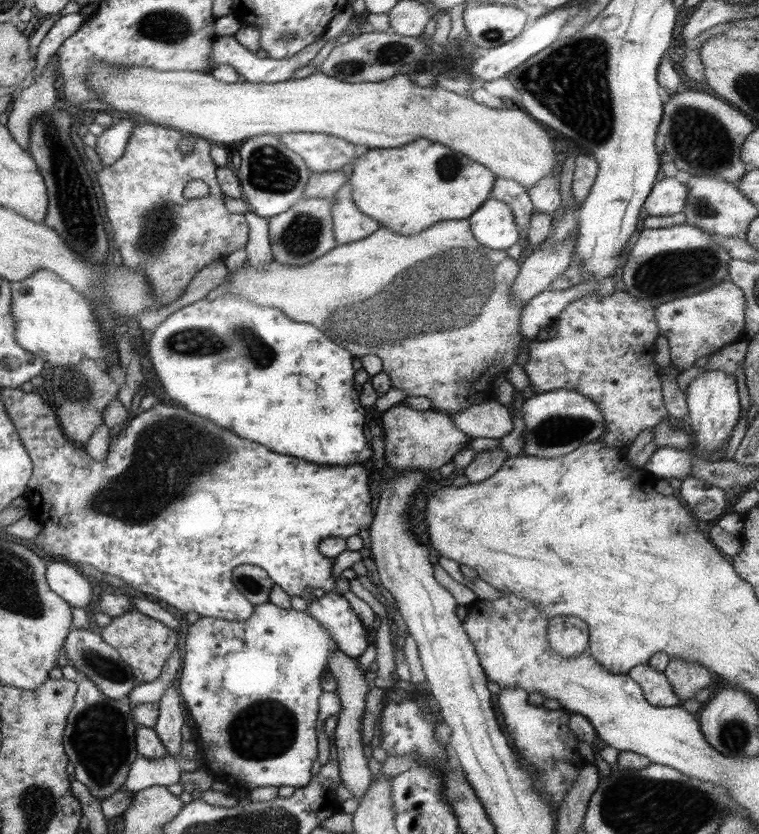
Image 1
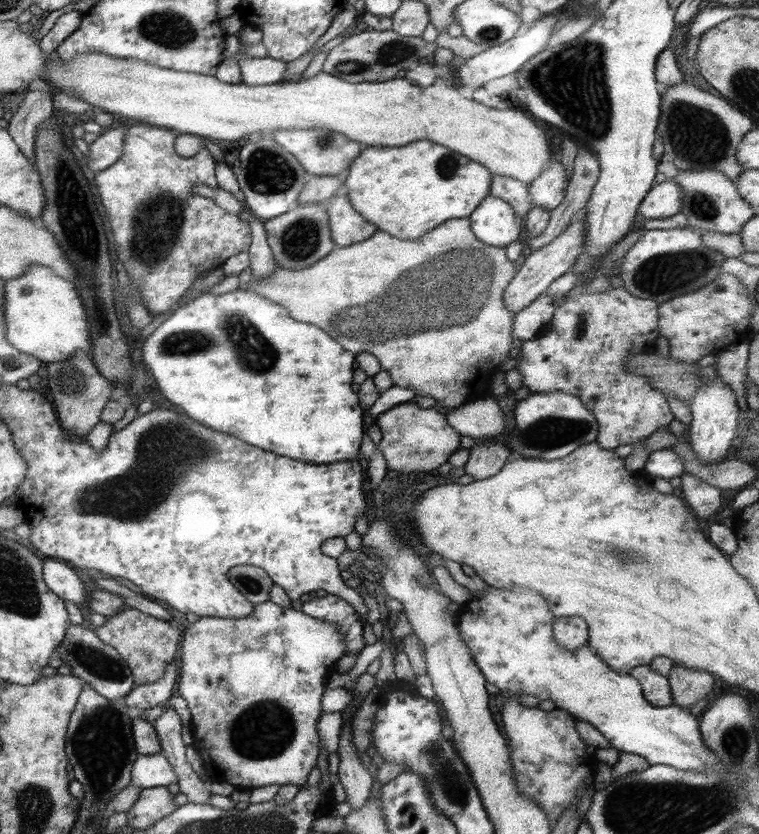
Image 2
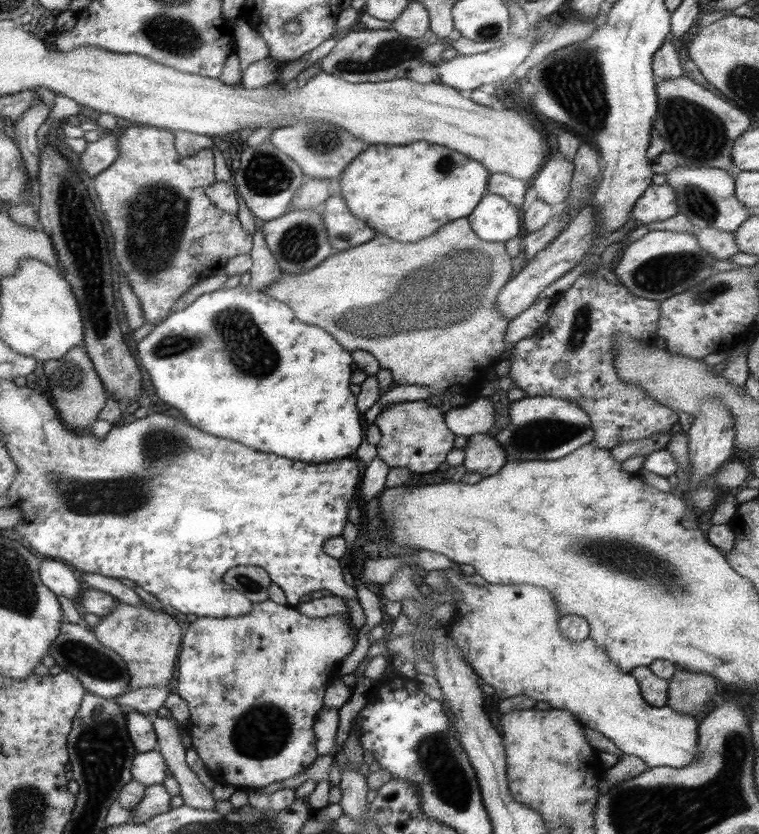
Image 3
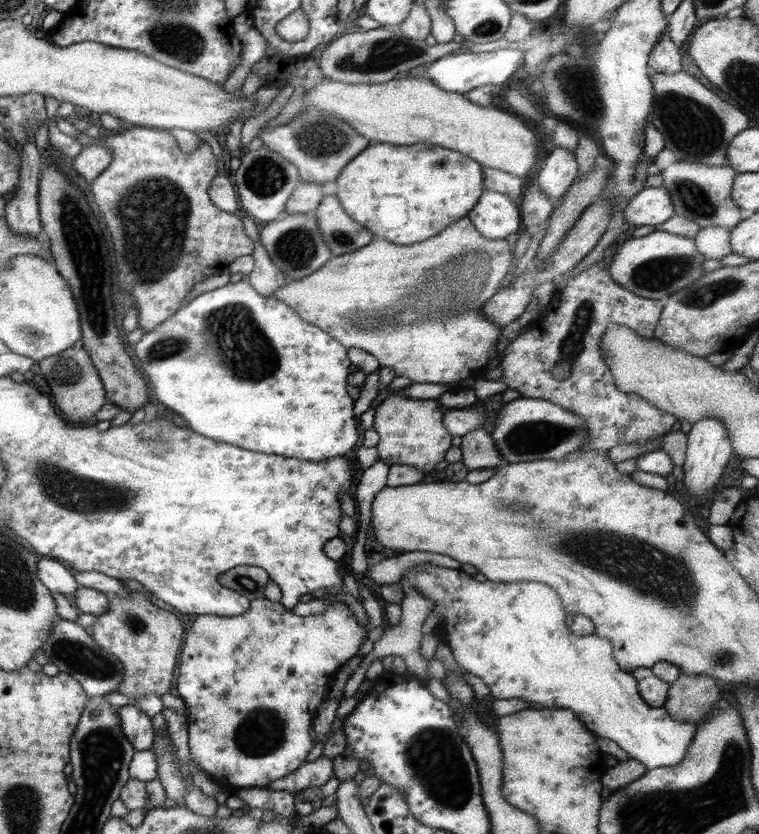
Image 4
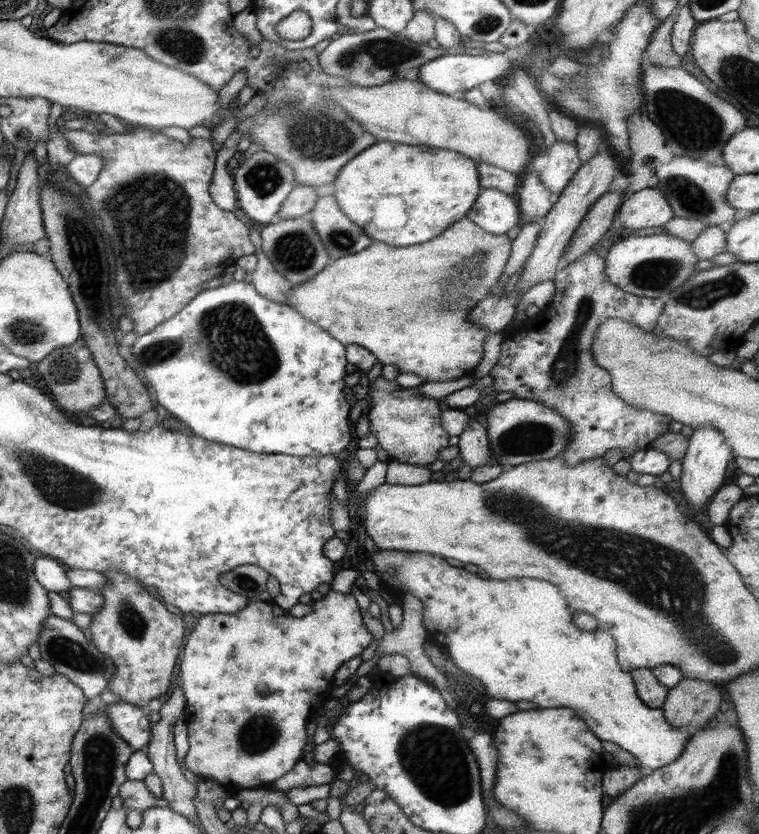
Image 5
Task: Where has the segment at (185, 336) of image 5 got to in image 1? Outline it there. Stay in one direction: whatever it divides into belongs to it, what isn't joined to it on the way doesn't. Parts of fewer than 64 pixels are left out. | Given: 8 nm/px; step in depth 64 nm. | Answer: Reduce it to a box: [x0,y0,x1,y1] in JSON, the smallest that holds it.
[147,296,371,466]

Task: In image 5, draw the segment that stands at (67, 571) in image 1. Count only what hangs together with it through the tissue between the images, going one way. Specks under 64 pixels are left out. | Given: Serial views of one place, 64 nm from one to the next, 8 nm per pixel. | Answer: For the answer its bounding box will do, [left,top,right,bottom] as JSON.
[34,556,72,593]

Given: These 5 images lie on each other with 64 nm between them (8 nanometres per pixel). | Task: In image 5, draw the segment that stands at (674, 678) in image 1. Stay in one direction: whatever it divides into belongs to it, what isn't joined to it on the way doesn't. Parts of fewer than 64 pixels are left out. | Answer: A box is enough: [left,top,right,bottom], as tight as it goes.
[660,679,721,736]

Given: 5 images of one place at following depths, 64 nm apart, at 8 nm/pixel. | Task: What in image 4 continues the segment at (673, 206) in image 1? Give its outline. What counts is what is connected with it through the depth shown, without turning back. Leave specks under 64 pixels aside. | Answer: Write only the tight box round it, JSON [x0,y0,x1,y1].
[622,187,674,227]

